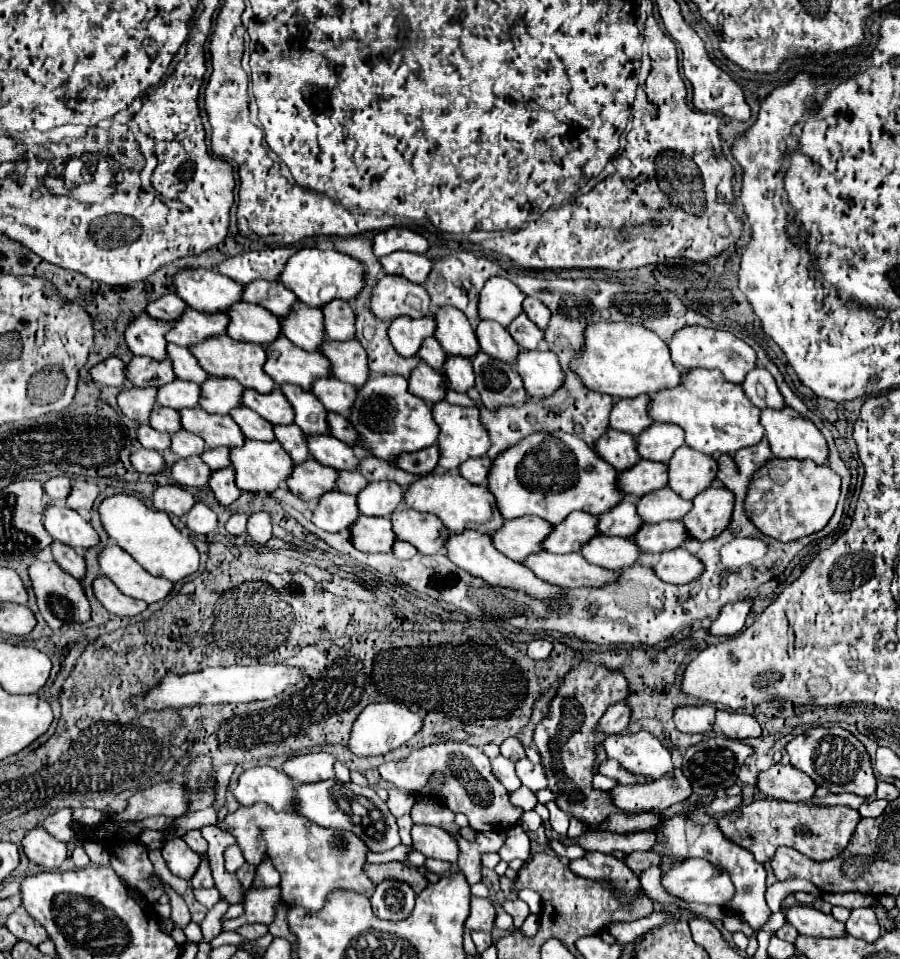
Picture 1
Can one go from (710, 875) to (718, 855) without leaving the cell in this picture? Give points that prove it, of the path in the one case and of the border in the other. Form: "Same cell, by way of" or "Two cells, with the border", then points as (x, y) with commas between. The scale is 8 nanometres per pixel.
Two cells, with the border (677, 864), (689, 859), (704, 859), (710, 862), (710, 864), (725, 870), (731, 878), (735, 892), (733, 898), (730, 898), (724, 904), (724, 907)

